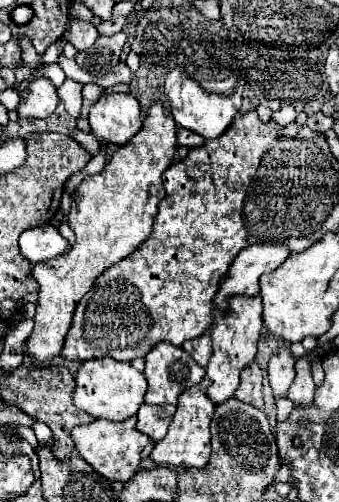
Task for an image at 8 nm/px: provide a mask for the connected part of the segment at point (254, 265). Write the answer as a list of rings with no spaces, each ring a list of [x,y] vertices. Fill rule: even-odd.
[[[250,245],[238,253],[228,273],[220,281],[220,289],[214,297],[214,305],[220,311],[228,309],[228,299],[234,295],[258,295],[258,279],[264,273],[280,267],[288,257],[286,247],[278,245]]]

